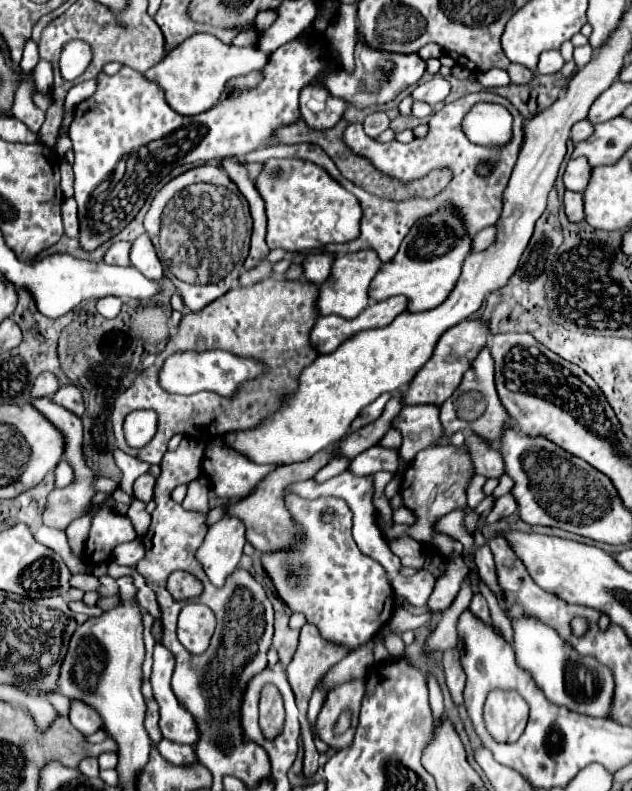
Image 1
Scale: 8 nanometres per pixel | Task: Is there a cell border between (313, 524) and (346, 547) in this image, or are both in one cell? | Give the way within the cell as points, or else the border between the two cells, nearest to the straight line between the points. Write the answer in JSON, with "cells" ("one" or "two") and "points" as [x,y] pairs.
{"cells":"one","points":[[338,552]]}

